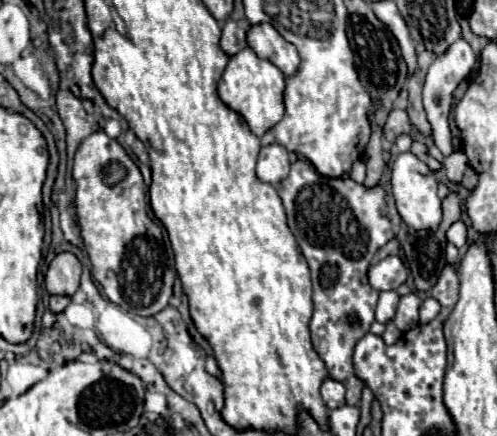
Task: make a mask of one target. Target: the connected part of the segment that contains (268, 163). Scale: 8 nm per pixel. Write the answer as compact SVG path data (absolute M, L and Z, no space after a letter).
M279 143L261 147L257 161L257 177L265 183L277 185L289 175L289 155L287 149Z

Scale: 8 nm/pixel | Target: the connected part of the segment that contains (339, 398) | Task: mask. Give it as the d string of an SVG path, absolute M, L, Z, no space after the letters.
M325 379L321 385L321 397L329 409L345 405L345 387L335 379Z

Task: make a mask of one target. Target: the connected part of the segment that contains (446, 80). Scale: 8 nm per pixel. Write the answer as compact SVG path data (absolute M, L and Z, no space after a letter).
M465 39L455 41L445 53L437 55L433 65L427 71L425 77L425 87L423 87L423 107L427 111L427 121L431 123L431 131L433 131L433 141L439 147L439 151L447 157L453 153L453 143L451 143L451 127L449 127L449 113L451 113L451 105L453 105L453 91L457 89L457 85L469 75L469 71L475 65L475 53L471 49L471 45Z

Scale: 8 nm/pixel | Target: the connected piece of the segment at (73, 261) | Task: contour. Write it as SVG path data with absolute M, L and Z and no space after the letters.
M59 253L49 263L45 273L45 287L51 295L73 295L79 287L81 263L73 253Z

